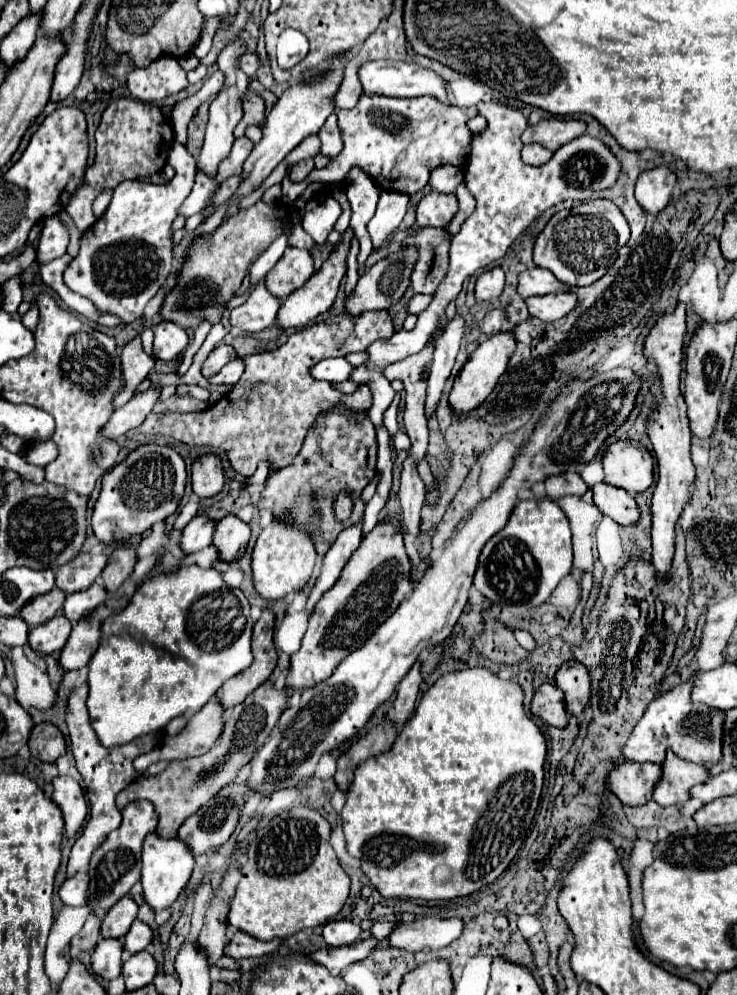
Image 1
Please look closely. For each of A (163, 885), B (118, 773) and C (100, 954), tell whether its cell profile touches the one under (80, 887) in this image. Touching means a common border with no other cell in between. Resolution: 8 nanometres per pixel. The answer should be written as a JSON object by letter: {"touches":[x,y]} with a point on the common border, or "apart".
{"A":"apart","B":{"touches":[76,872]},"C":"apart"}

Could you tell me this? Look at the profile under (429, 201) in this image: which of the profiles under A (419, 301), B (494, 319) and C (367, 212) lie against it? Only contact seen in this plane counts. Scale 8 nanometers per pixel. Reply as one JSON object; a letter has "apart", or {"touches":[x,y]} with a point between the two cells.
{"A":"apart","B":"apart","C":"apart"}

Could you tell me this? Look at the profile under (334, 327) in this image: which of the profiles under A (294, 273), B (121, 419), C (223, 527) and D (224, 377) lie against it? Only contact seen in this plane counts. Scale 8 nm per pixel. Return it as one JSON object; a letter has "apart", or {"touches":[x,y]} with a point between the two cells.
{"A":"apart","B":{"touches":[140,424]},"C":"apart","D":{"touches":[243,370]}}

